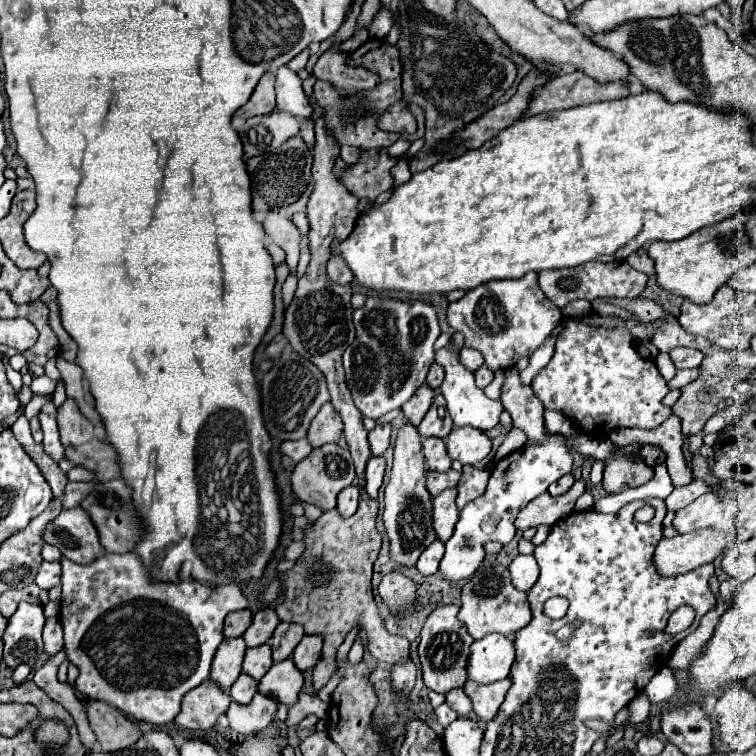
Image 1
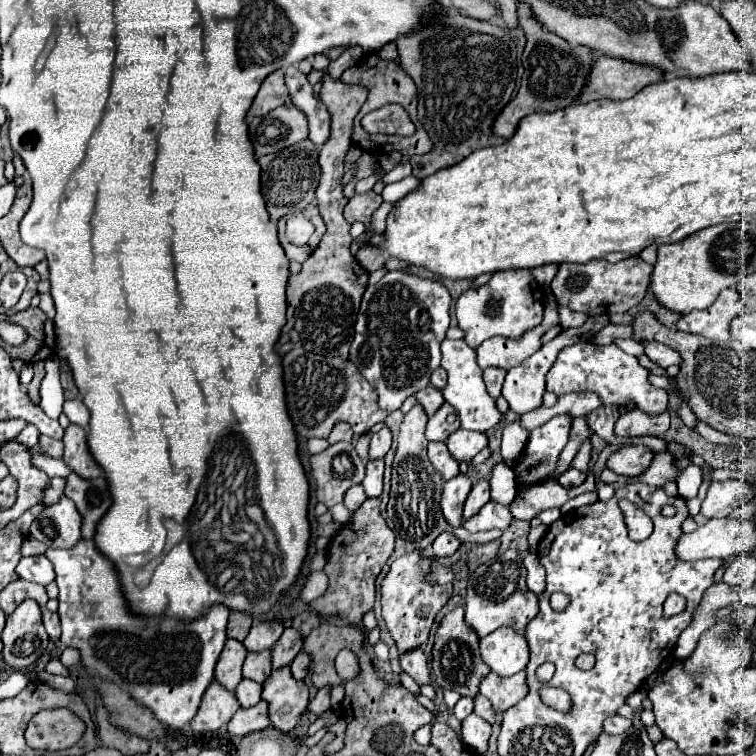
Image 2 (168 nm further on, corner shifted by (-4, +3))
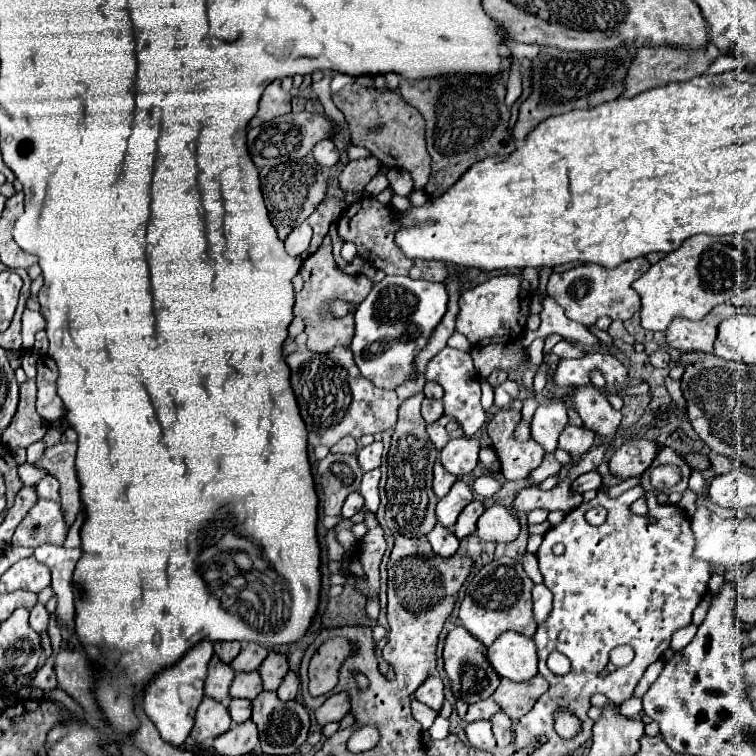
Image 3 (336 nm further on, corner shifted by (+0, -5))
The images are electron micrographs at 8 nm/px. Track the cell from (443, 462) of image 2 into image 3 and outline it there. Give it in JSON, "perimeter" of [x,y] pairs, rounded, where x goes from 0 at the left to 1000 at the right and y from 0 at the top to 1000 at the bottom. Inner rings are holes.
{"perimeter":[[[577,610],[577,615],[574,615],[574,639],[571,639],[571,647],[574,647],[577,657],[587,657],[595,649],[595,644],[601,642],[603,634],[606,634],[603,628],[590,626],[590,620],[585,618],[585,612]]]}

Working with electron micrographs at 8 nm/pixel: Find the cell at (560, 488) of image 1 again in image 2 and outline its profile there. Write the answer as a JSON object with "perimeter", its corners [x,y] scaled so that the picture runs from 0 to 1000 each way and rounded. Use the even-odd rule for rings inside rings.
{"perimeter":[[[754,618],[754,620],[751,620],[751,623],[738,634],[738,639],[741,639],[743,644],[754,647],[754,644],[765,644],[765,642],[770,642],[772,634],[775,634],[775,626],[770,626],[770,623]]]}

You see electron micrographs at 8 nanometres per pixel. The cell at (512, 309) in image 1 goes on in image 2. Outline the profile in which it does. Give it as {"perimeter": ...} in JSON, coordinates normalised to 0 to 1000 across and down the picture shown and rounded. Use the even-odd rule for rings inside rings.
{"perimeter":[[[675,356],[653,361],[643,377],[619,382],[603,401],[606,433],[616,440],[616,454],[630,462],[638,451],[664,443],[672,448],[690,446],[693,438],[714,430],[720,417],[720,388],[698,356]]]}

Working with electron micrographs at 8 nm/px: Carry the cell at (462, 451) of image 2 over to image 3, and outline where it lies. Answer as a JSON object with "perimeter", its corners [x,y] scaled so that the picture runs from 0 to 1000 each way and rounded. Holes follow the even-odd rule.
{"perimeter":[[[619,578],[598,581],[582,597],[582,610],[593,626],[601,626],[608,631],[614,626],[622,626],[630,618],[632,597],[635,597],[632,581],[619,581]]]}

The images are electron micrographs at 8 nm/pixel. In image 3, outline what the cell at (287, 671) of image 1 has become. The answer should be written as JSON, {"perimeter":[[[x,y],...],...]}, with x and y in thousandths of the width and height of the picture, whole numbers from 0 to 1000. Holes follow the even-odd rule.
{"perimeter":[[[347,914],[336,927],[333,927],[333,954],[339,956],[344,967],[344,985],[347,996],[354,999],[384,999],[392,996],[394,988],[405,980],[407,964],[410,964],[410,948],[407,940],[399,930],[389,927],[370,927],[362,914]]]}

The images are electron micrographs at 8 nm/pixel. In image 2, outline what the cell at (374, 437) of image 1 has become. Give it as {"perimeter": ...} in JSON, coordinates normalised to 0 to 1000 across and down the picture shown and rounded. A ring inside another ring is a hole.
{"perimeter":[[[508,562],[500,573],[492,575],[487,604],[489,604],[489,607],[503,607],[503,604],[508,604],[508,602],[513,599],[516,589],[519,589],[519,573],[516,573],[516,567]]]}

